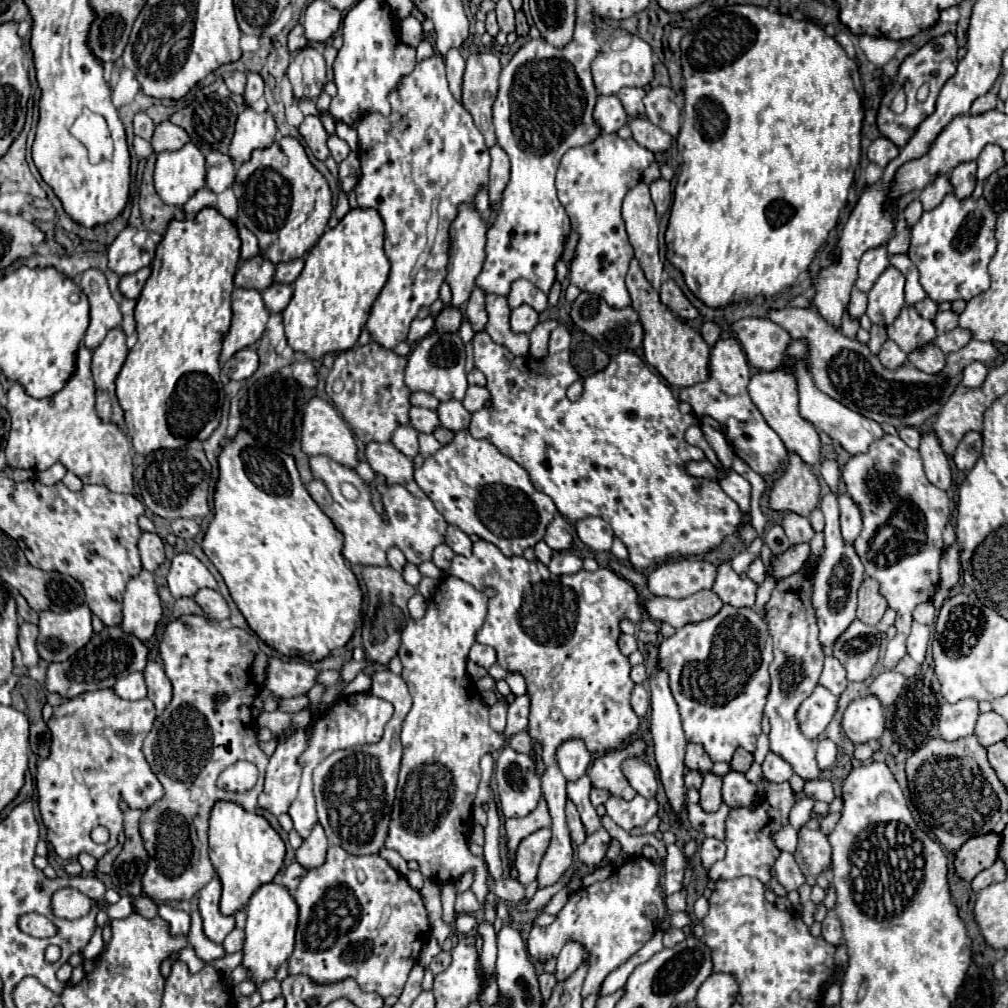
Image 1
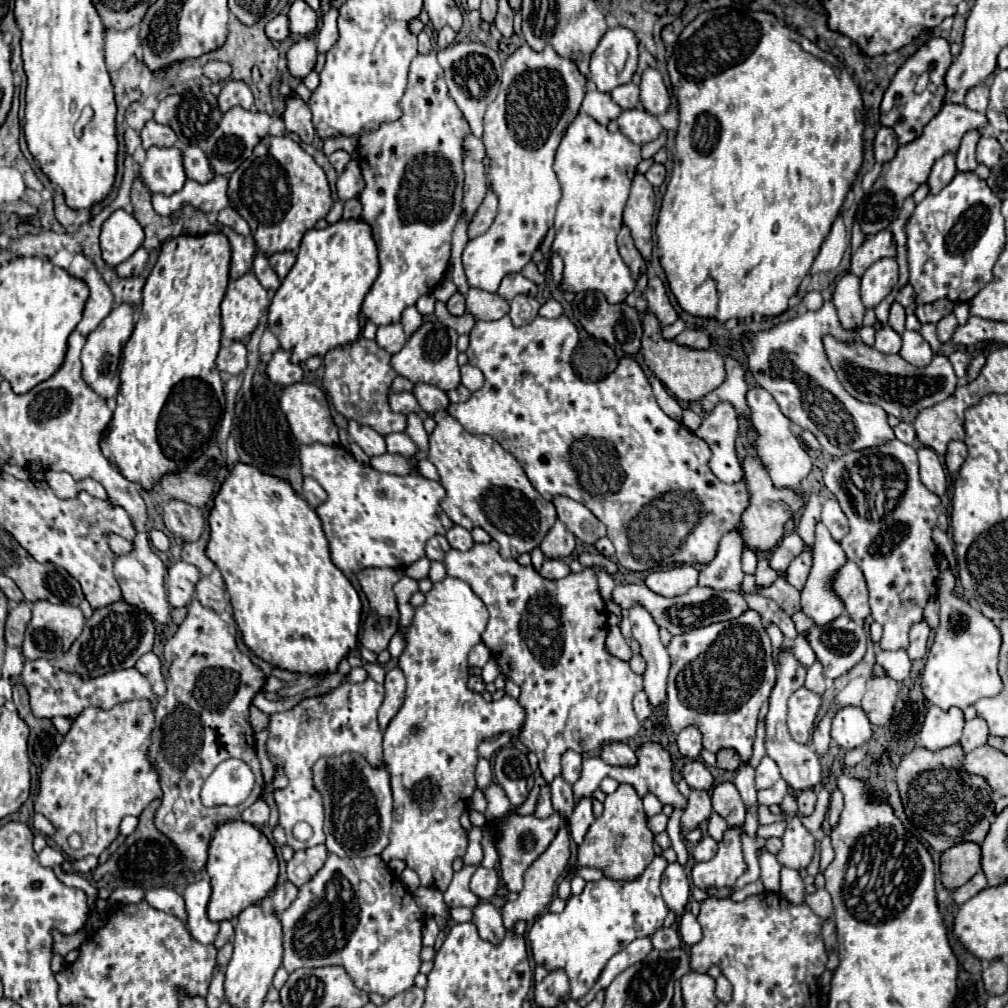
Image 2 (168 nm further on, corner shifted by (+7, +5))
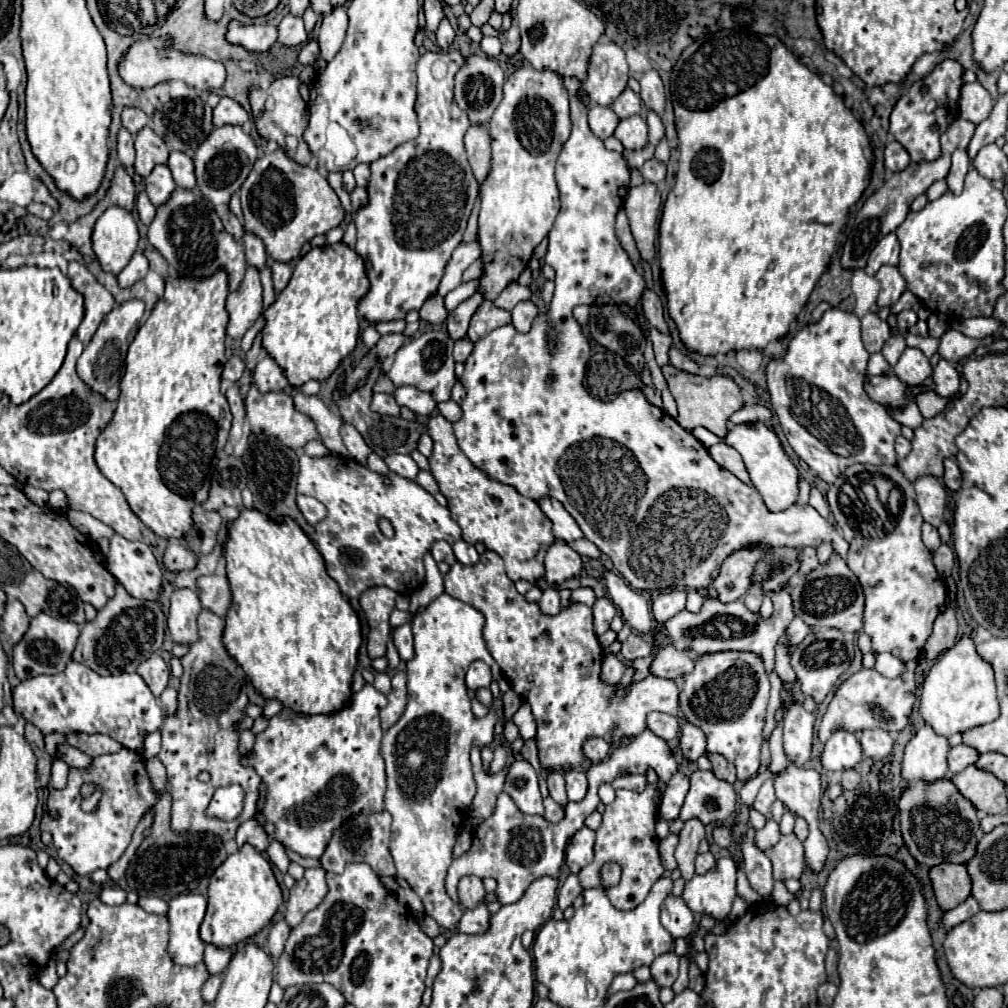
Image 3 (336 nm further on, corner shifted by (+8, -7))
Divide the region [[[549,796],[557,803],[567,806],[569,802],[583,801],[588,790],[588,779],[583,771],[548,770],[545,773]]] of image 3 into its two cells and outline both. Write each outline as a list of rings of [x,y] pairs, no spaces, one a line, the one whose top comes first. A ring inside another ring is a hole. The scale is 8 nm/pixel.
[[[570,768],[570,770],[564,771],[564,779],[566,782],[567,799],[574,803],[583,801],[588,790],[586,773]]]
[[[548,770],[545,773],[547,786],[549,789],[549,796],[557,803],[567,806],[570,802],[566,794],[566,782],[564,779],[564,771],[562,770]]]

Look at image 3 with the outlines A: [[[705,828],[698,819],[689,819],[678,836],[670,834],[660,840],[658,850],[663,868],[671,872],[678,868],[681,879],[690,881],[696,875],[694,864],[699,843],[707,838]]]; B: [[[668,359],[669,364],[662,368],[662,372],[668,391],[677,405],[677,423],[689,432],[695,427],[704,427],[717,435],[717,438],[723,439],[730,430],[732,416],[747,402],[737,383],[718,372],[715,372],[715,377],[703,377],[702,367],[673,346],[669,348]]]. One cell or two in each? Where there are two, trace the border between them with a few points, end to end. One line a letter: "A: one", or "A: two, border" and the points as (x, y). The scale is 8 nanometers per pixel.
A: two, border (678, 836), (673, 854), (678, 867)
B: two, border (669, 364), (693, 374), (700, 374)

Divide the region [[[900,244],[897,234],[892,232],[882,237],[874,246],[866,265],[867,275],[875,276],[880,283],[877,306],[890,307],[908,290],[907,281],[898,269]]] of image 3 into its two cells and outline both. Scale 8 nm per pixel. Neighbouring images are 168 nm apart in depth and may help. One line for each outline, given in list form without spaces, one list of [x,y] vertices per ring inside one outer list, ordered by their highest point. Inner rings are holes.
[[[892,232],[882,237],[874,246],[866,265],[867,275],[874,276],[882,265],[898,266],[900,261],[900,244],[897,234]]]
[[[882,265],[874,276],[880,283],[880,292],[876,304],[880,308],[891,308],[894,303],[897,303],[903,292],[908,290],[907,281],[899,272],[898,266]]]

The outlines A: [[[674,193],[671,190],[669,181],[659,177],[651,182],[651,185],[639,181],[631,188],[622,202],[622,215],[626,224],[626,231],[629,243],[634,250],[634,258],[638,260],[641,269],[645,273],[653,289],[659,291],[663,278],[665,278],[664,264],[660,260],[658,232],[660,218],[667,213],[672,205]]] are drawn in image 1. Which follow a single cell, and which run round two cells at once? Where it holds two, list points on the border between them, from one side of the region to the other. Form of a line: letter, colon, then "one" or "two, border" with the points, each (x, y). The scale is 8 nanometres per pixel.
A: two, border (650, 185), (649, 195), (658, 217)

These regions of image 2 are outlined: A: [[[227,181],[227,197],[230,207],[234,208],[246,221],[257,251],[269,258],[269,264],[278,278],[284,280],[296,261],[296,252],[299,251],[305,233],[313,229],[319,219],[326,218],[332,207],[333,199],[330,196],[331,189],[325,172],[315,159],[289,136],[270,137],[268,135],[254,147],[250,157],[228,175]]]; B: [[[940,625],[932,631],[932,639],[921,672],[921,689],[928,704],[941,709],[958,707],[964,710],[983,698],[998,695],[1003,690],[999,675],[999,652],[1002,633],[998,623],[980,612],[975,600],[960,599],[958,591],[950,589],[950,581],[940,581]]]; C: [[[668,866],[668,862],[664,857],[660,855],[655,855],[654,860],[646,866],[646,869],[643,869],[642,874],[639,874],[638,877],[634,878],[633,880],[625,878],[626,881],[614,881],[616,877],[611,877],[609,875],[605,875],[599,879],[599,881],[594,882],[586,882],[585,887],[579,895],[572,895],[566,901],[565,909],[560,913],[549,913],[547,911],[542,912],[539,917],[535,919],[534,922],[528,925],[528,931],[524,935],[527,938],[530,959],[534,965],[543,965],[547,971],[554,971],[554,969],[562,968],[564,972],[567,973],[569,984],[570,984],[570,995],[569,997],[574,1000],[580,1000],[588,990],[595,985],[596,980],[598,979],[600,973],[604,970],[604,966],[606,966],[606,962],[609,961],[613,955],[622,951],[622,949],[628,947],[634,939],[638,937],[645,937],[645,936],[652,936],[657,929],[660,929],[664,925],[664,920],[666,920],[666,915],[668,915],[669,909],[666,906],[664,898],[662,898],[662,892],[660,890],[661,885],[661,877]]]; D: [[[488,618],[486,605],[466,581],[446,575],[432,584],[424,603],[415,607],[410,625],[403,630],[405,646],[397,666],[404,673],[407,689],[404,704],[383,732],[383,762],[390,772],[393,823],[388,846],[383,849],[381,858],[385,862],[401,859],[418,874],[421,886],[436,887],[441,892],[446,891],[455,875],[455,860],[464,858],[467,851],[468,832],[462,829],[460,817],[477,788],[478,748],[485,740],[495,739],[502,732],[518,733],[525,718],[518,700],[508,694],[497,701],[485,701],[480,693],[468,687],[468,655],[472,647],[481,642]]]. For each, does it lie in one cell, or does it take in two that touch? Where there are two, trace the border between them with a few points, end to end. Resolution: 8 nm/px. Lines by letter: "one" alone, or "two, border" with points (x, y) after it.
A: two, border (295, 253), (293, 251), (274, 252), (268, 257)
B: one
C: one
D: one

